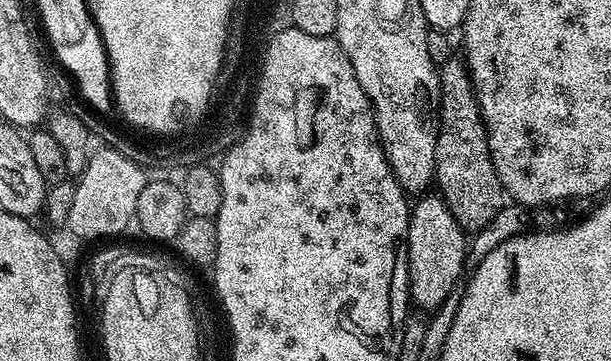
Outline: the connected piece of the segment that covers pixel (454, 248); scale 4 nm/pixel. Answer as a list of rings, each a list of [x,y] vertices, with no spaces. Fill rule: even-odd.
[[[442,196],[418,198],[411,205],[411,218],[407,228],[407,280],[409,297],[426,311],[434,311],[445,299],[456,292],[455,284],[463,273],[463,264],[469,261],[469,237],[453,219],[453,211]]]

